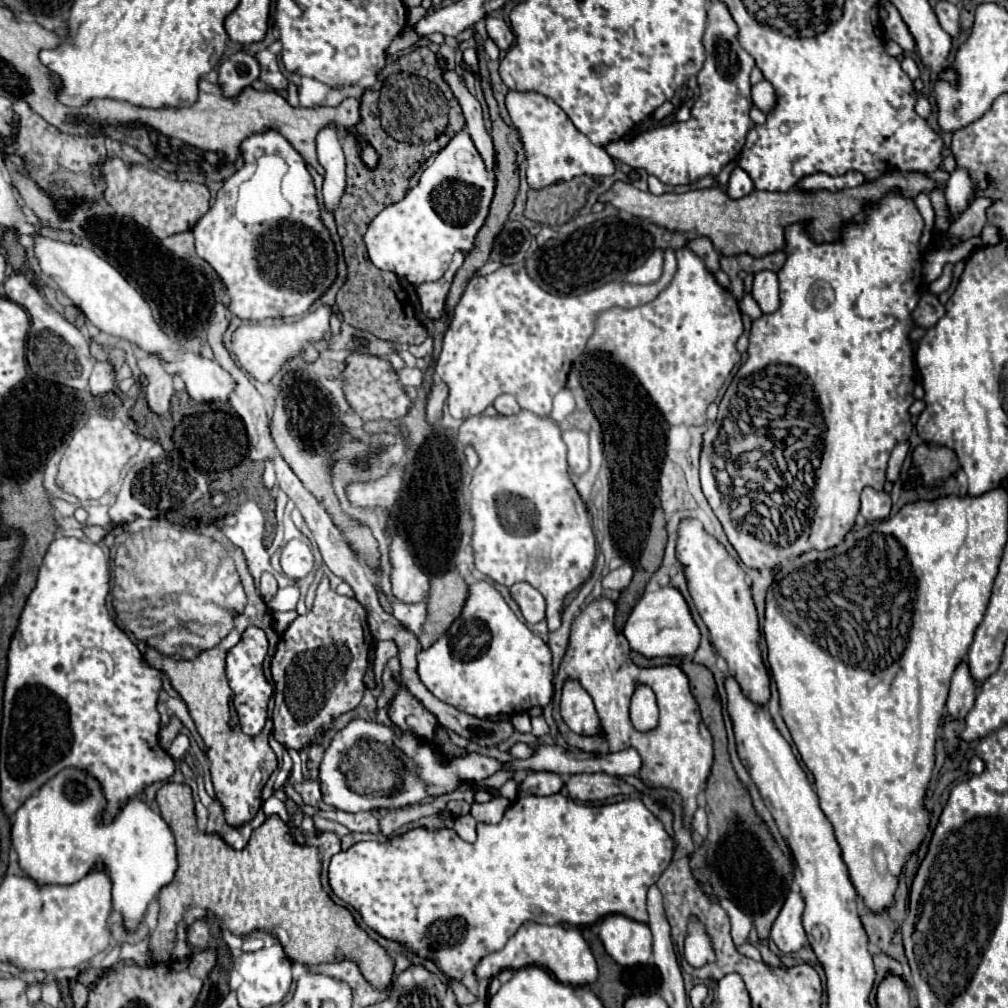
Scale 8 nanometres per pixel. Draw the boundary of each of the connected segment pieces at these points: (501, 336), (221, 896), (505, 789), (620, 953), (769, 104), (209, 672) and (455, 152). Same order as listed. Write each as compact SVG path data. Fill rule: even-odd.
M673 249L663 251L663 261L665 261L663 275L653 285L633 285L627 281L615 281L615 283L605 283L595 291L587 291L583 295L567 295L567 297L559 297L543 291L527 275L521 263L505 265L489 275L481 275L481 277L475 275L467 285L459 305L455 307L455 317L445 333L443 351L435 367L437 377L443 379L449 389L449 399L447 399L449 413L455 419L467 419L467 417L479 415L485 407L493 405L495 399L503 393L517 395L517 403L531 413L537 413L537 415L551 413L553 397L559 389L565 387L567 373L573 361L585 351L585 345L595 331L595 321L599 313L613 307L633 309L637 305L653 301L669 285L669 281L677 271L677 259Z
M165 783L157 791L157 803L175 835L179 867L175 879L163 887L159 895L159 923L151 933L155 961L169 961L177 923L191 905L199 905L213 911L235 935L253 931L267 933L275 927L285 929L289 933L285 953L295 963L317 965L351 959L375 989L385 989L391 983L395 969L393 957L357 925L347 907L331 901L321 885L319 849L297 843L291 827L281 821L279 815L267 817L265 823L251 833L247 847L237 851L217 833L197 829L193 795L187 783Z
M509 779L509 781L499 789L499 793L501 793L505 799L515 801L517 795L519 795L519 781L517 781L517 779Z
M607 915L601 921L599 939L605 951L623 967L645 965L653 955L647 923L627 919L625 915Z
M761 81L753 85L753 105L759 107L765 115L775 109L775 103L779 101L779 95L775 95L775 87L771 87L769 81Z
M207 527L205 529L205 535L213 537L215 541L219 541L227 551L229 555L233 557L235 565L237 565L237 571L239 571L239 577L241 577L241 585L245 589L245 595L247 595L247 605L241 613L237 613L233 617L233 631L221 639L219 645L215 645L213 649L207 649L203 653L199 653L195 659L191 661L185 661L185 659L173 659L169 655L163 655L159 653L157 649L153 647L147 647L145 651L145 659L161 669L163 673L169 675L171 679L171 685L173 689L181 695L181 699L187 703L189 707L189 713L195 721L195 727L199 731L199 735L203 737L205 741L205 747L207 747L207 757L209 757L209 763L211 763L211 779L213 779L213 787L215 787L215 795L217 799L221 801L221 805L225 807L225 817L227 817L227 823L229 825L243 825L247 821L251 821L255 817L255 813L259 811L263 799L255 795L253 791L253 773L263 765L263 763L277 763L277 757L273 753L273 749L269 747L267 739L269 735L263 735L263 737L249 737L245 735L239 725L235 721L231 721L231 707L233 700L233 692L229 683L227 683L227 677L225 677L225 653L239 641L243 629L247 629L249 625L255 625L255 627L261 627L267 637L271 639L271 645L277 643L277 635L273 631L273 615L269 611L269 607L265 605L263 597L259 595L259 591L255 589L255 583L253 583L253 577L247 569L247 563L245 563L245 557L243 557L243 551L239 547L235 547L223 533L221 529L217 527Z
M463 129L437 153L435 163L421 173L419 183L399 203L385 207L369 223L365 233L369 259L381 269L381 253L389 253L387 269L413 285L441 279L455 251L463 251L463 255L471 253L475 235L487 221L493 195L495 177L491 177L467 129Z

